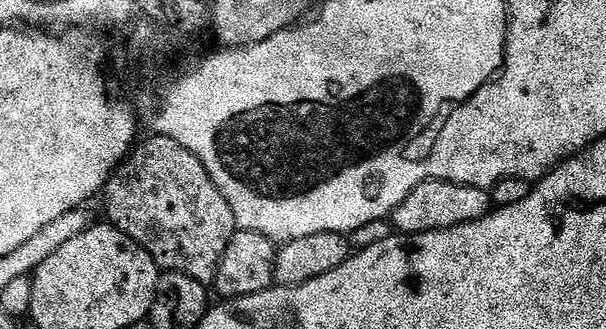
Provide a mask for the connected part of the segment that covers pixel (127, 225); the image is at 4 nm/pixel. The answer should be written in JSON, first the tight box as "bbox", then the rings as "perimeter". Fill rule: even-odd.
{"bbox":[104,133,236,284],"perimeter":[[[155,133],[147,143],[141,143],[133,148],[132,154],[120,164],[104,188],[105,218],[140,244],[163,272],[179,271],[201,283],[213,284],[214,276],[218,274],[218,263],[236,230],[228,201],[212,181],[208,169],[204,169],[201,161],[184,149],[180,141]]]}

